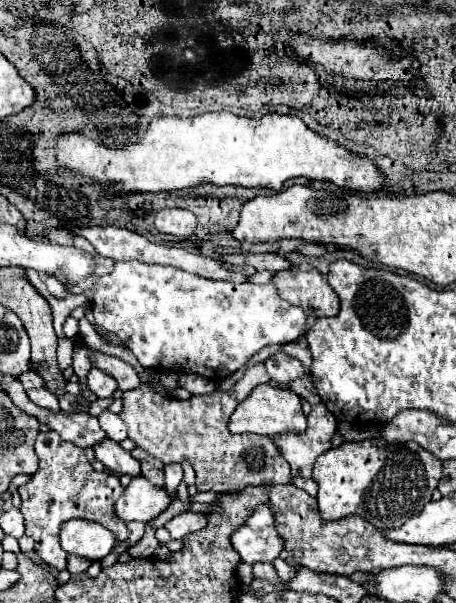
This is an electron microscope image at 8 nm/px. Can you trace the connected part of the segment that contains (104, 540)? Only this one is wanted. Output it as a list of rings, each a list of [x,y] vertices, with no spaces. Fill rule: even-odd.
[[[69,519],[61,525],[61,547],[67,553],[103,559],[115,545],[115,537],[103,525],[89,519]]]

